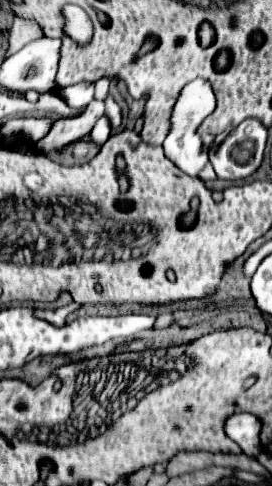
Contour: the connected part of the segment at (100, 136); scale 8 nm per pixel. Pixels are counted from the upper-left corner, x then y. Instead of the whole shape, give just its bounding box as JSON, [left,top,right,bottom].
[91,117,111,145]

